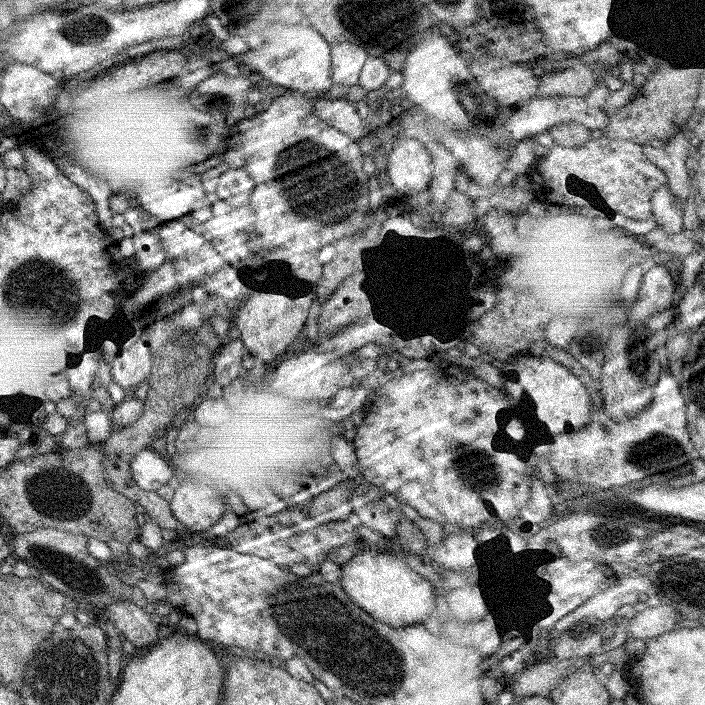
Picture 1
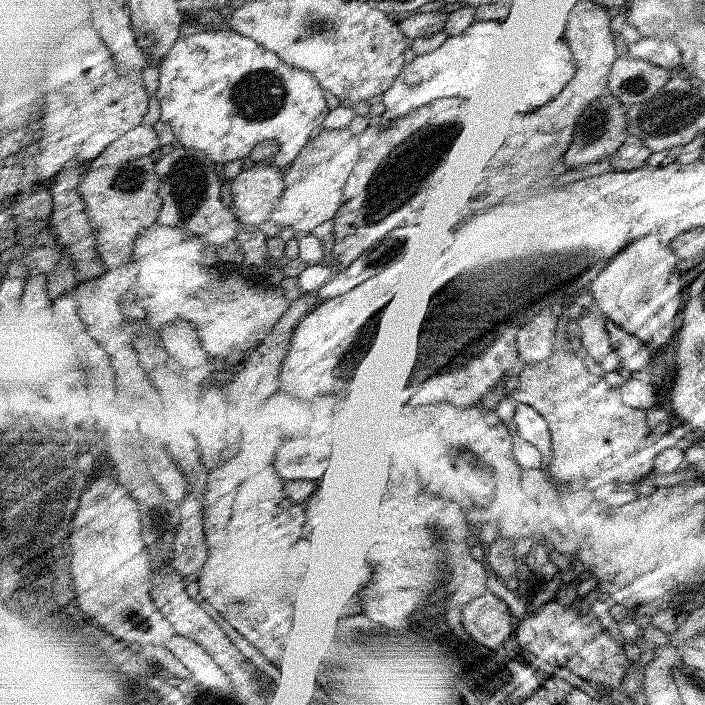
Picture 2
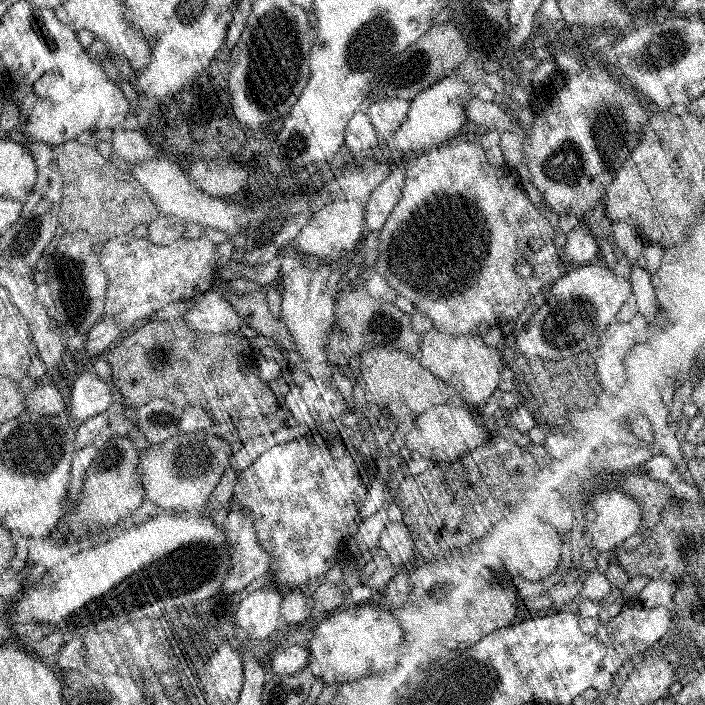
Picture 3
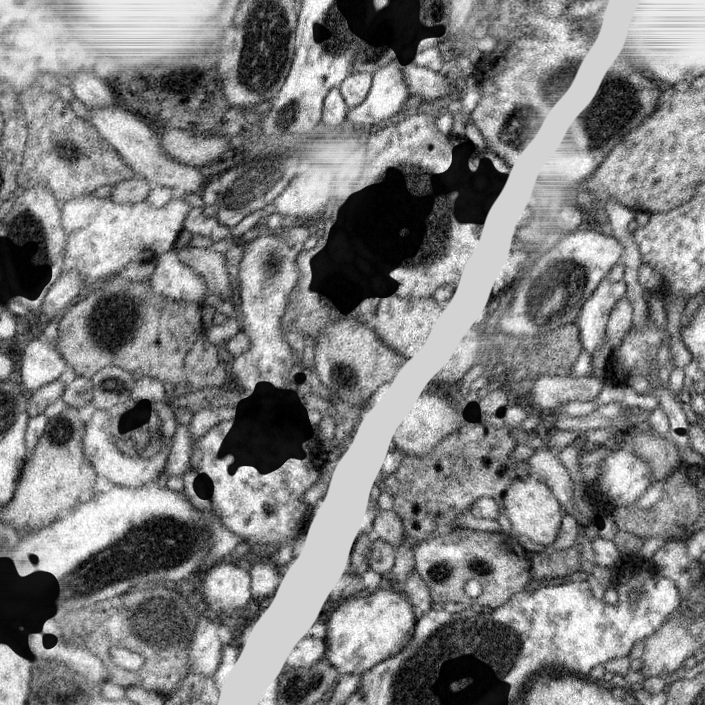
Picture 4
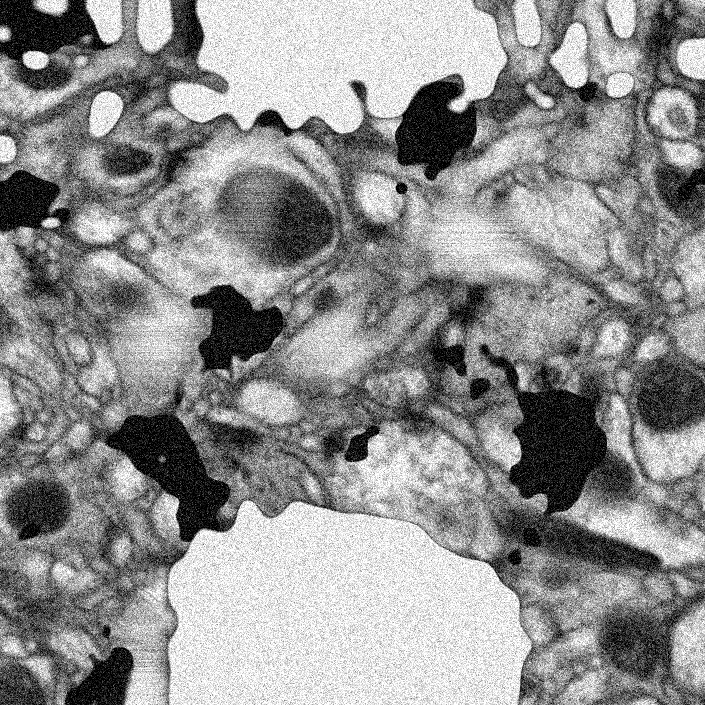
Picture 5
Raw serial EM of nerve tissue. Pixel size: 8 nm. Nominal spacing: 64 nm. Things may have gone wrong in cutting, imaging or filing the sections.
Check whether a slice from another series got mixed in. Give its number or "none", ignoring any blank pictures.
2

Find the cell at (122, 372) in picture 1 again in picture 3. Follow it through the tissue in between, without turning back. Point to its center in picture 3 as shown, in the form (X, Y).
(616, 343)

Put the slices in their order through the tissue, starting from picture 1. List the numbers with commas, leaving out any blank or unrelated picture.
1, 5, 3, 4

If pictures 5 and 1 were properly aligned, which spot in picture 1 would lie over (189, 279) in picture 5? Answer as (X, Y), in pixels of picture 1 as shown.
(238, 245)

